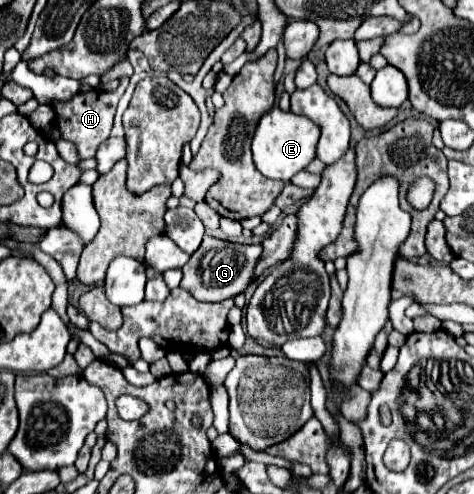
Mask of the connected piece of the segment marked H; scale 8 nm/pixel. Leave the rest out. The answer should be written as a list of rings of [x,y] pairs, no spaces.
[[[123,77],[115,91],[103,91],[103,89],[93,89],[93,91],[87,91],[87,93],[81,91],[71,101],[53,105],[55,115],[57,115],[57,119],[55,119],[57,129],[61,131],[63,139],[67,139],[67,141],[77,145],[77,151],[79,151],[81,159],[93,157],[97,147],[109,137],[109,133],[113,129],[113,117],[115,117],[117,103],[119,103],[121,95],[125,93],[127,85],[129,85],[129,77]]]

